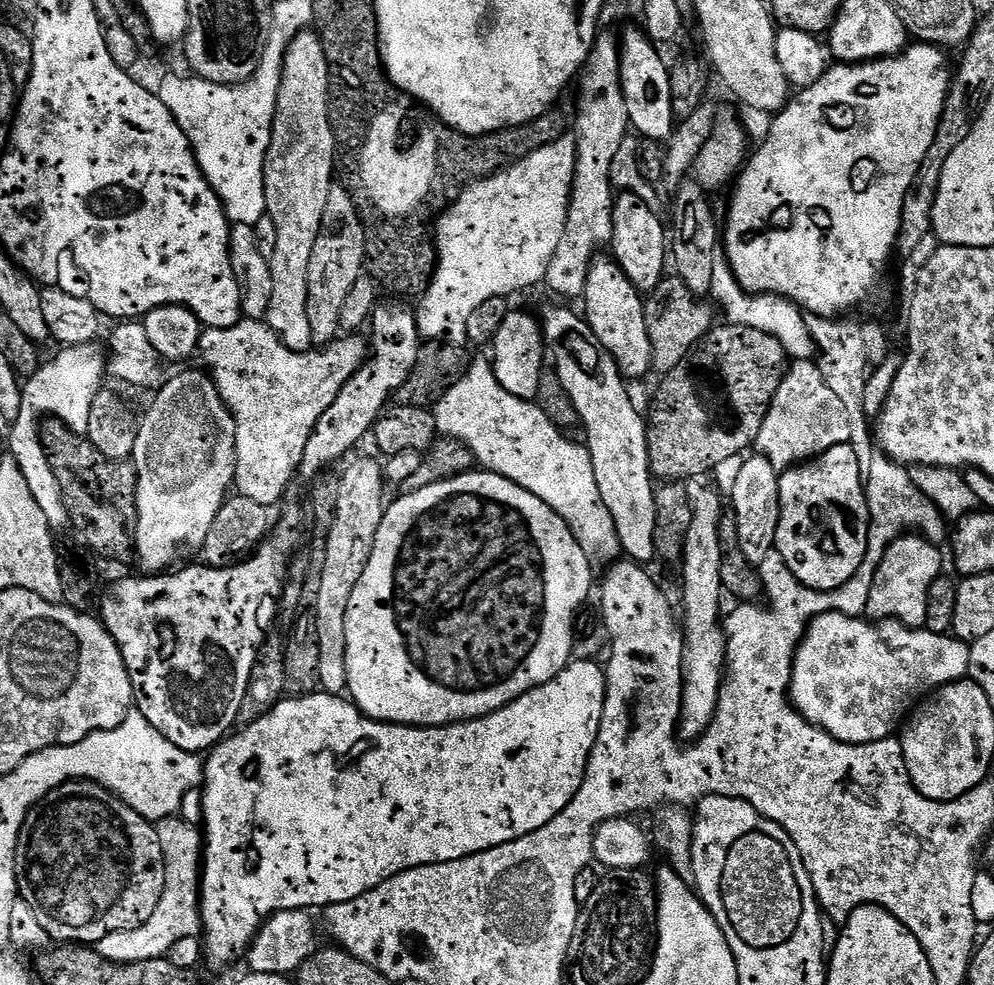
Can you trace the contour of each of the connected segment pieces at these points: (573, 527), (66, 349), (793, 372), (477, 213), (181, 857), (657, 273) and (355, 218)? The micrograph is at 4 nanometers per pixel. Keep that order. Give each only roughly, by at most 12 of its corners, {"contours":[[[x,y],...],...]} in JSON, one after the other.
{"contours":[[[487,355],[437,433],[542,498],[589,561],[621,555],[587,447],[502,390]],[[64,346],[23,381],[10,455],[48,524],[69,523],[40,441],[45,418],[87,433],[104,352]],[[792,360],[755,451],[787,470],[849,443],[818,364]],[[575,135],[473,181],[441,214],[425,341],[543,281]],[[155,821],[166,886],[150,922],[106,934],[115,964],[167,956],[200,936],[202,832]],[[620,192],[611,255],[642,294],[665,279],[666,224]],[[343,186],[326,198],[310,254],[313,345],[341,335],[342,306],[366,272],[368,236]]]}

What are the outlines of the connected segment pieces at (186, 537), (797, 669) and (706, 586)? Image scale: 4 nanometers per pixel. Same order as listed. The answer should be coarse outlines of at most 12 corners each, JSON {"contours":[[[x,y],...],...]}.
{"contours":[[[207,371],[138,420],[134,560],[203,549],[233,487],[236,423]],[[827,612],[790,700],[843,744],[889,739],[968,676],[965,641]],[[708,482],[688,488],[685,686],[679,731],[716,717],[728,642],[720,616],[720,518]]]}

